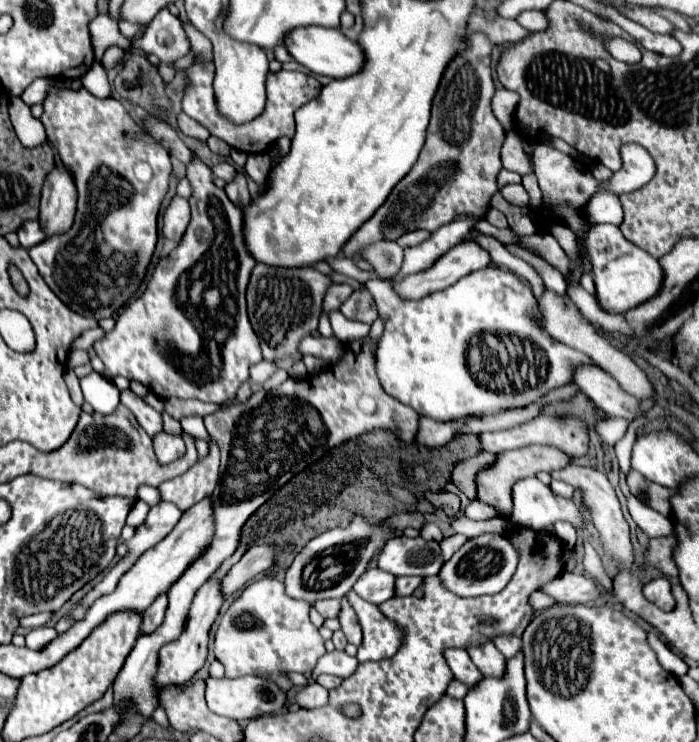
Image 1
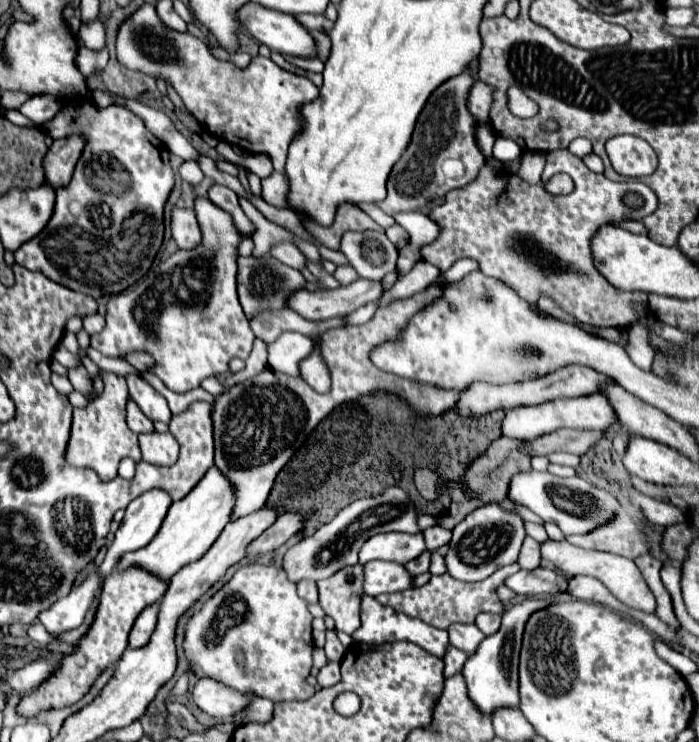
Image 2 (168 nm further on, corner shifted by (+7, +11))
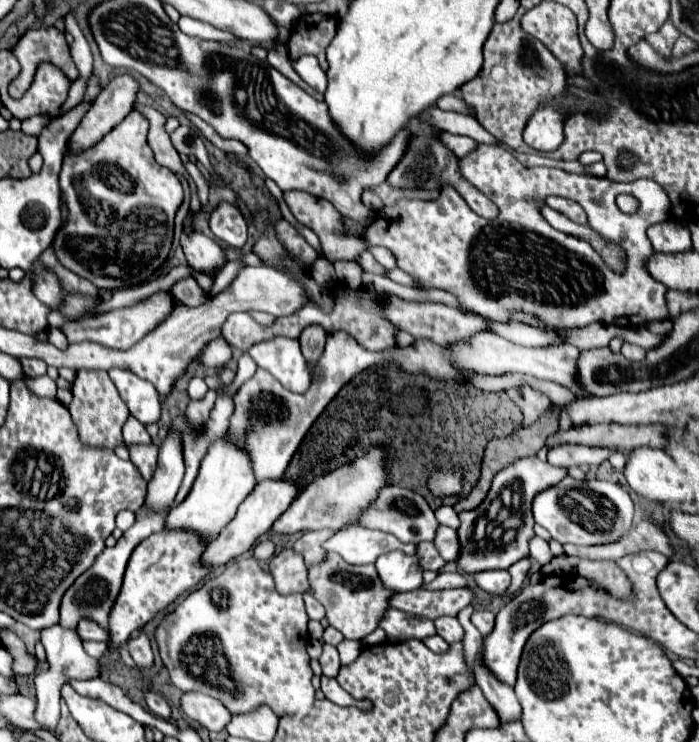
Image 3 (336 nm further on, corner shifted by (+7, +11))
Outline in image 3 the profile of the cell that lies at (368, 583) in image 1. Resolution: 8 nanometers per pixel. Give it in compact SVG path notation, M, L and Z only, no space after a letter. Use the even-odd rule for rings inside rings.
M391 551L377 557L375 567L387 589L413 591L423 585L423 569L417 561L417 555Z

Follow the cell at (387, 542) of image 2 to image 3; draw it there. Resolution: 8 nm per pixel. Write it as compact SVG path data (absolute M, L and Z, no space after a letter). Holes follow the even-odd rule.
M363 527L341 529L333 533L321 547L325 551L333 551L341 555L351 565L373 563L381 553L389 553L393 549L399 549L407 555L415 555L415 549L417 549L417 545L401 543L397 537L385 531L363 529Z

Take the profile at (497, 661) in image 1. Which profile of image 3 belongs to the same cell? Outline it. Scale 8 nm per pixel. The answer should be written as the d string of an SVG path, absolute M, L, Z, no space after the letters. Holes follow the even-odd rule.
M437 617L433 623L437 629L437 635L443 637L447 643L455 643L463 639L463 627L459 625L457 617Z

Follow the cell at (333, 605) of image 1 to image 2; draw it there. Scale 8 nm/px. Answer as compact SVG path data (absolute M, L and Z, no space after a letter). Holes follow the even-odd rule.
M299 581L297 583L297 593L307 603L317 603L319 601L319 591L317 591L317 583L315 581Z

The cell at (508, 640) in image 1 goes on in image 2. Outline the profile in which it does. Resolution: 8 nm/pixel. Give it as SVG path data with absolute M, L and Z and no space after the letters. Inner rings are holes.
M481 613L481 615L477 615L475 625L477 625L485 635L493 635L493 633L497 633L499 627L501 627L501 615Z

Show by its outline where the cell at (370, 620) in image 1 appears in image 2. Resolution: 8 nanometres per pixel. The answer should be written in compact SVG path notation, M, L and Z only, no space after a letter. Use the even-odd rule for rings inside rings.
M363 595L361 597L361 627L353 633L353 639L357 643L365 643L365 645L383 645L383 643L393 643L393 641L411 641L419 647L423 647L425 651L429 651L435 657L445 657L449 643L449 637L443 629L431 627L427 623L423 623L421 619L413 619L407 617L403 613L397 613L395 609L381 605L375 597L371 595Z

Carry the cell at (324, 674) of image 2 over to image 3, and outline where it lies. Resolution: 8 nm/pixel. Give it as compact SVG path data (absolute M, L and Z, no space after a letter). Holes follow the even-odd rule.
M321 677L321 691L323 691L325 699L329 699L331 703L335 703L339 707L353 707L353 705L357 705L357 701L337 683L337 679Z

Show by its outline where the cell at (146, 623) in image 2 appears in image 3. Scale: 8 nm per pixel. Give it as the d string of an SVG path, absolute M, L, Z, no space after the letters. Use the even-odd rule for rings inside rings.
M139 635L137 639L131 639L127 643L127 649L133 657L133 661L139 665L139 667L151 667L153 665L153 651L151 651L151 645L149 645L149 639L145 635Z

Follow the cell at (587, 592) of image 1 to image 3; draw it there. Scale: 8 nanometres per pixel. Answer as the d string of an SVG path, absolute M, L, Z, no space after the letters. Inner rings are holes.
M481 571L481 573L473 573L473 581L485 593L501 595L509 587L511 577L507 571Z

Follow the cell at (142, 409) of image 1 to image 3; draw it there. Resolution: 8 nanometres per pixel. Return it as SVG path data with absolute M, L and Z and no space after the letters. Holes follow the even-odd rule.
M129 417L123 425L123 441L125 445L149 445L151 437L145 431L143 423L139 423L135 417Z

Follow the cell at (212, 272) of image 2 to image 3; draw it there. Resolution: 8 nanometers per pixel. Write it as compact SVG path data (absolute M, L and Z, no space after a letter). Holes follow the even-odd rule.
M219 337L217 341L211 341L201 353L201 363L205 363L207 367L213 367L213 369L225 367L229 363L229 359L231 359L231 347L223 337Z

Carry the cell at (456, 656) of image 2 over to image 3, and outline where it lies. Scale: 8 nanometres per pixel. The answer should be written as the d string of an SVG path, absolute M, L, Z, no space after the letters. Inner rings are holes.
M433 635L433 637L425 637L423 639L423 643L431 649L431 651L435 651L435 653L443 653L445 649L449 649L449 645L439 637L439 635Z

